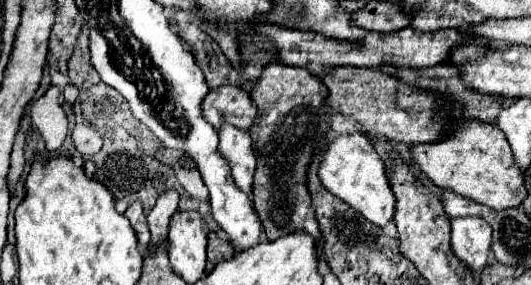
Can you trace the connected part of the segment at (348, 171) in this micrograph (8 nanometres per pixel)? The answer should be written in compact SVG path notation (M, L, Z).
M350 133L350 135L336 135L320 161L318 177L322 185L348 205L352 205L358 213L362 213L368 221L386 227L386 223L394 215L394 203L396 197L390 189L388 177L386 177L386 165L376 153L372 141L364 133Z

